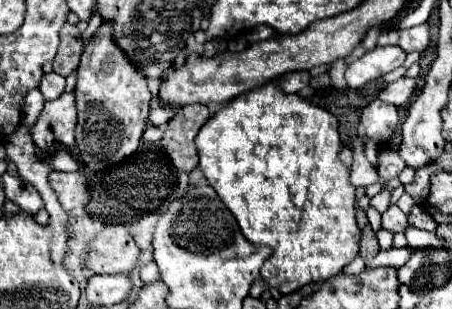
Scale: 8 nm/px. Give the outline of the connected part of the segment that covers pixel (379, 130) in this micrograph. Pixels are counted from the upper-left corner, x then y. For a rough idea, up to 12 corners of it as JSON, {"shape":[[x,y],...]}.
{"shape":[[381,100],[361,114],[365,134],[377,144],[391,138],[397,108]]}

